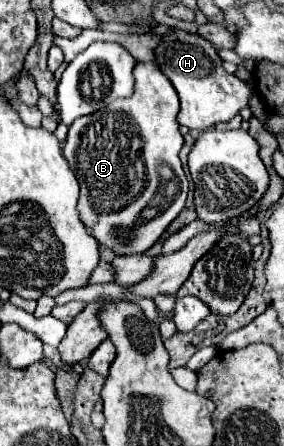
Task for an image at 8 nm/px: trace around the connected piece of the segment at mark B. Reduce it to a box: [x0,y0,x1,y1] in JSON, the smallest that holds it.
[62,62,188,254]

